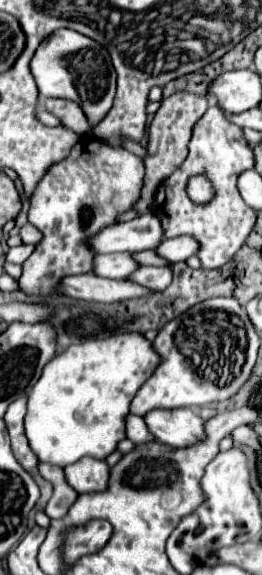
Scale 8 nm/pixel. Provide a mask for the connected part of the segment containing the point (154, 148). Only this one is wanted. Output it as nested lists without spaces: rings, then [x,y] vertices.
[[[175,93],[161,101],[159,111],[155,113],[151,125],[149,125],[149,141],[147,141],[147,155],[145,155],[145,181],[141,189],[141,197],[133,203],[135,213],[147,213],[157,187],[185,161],[187,157],[187,143],[191,139],[191,129],[197,123],[197,119],[207,111],[207,97],[193,95],[193,93]]]

